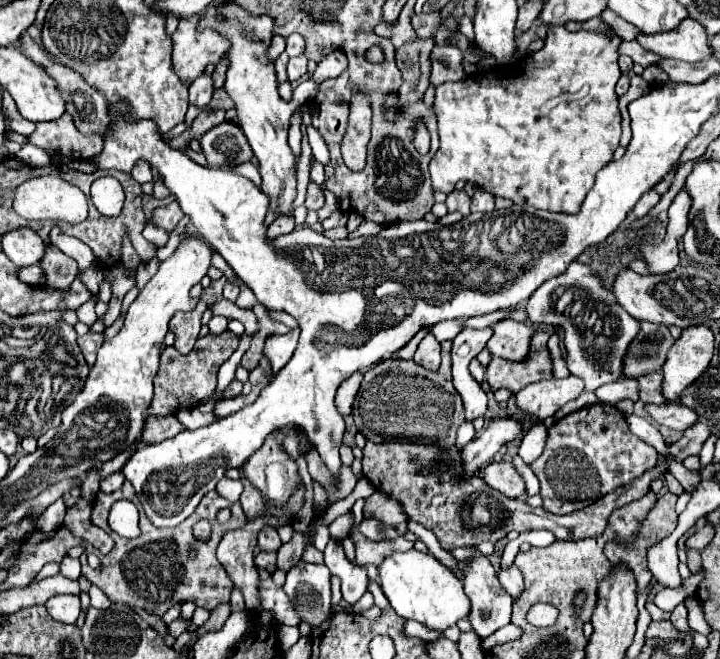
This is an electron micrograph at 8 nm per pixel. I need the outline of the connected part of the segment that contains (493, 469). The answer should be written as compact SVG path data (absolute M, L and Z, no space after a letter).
M490 462L484 468L484 482L512 498L520 498L526 492L524 480L510 462Z

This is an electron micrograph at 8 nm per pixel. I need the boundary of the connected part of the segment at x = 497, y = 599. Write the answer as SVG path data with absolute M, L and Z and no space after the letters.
M474 556L468 566L464 568L464 592L466 596L470 598L472 602L472 612L468 616L472 628L476 630L476 634L480 638L486 638L490 636L492 632L496 632L498 628L506 626L510 622L510 616L512 616L512 598L506 594L506 590L498 584L498 578L496 578L496 572L492 568L492 564L488 562L488 558L484 556Z

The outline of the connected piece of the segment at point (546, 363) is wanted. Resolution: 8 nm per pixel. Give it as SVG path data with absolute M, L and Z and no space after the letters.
M536 330L530 340L530 350L526 360L512 362L504 358L492 358L486 370L490 390L496 392L500 388L508 388L510 392L516 394L528 384L550 380L554 374L552 374L552 360L546 342L548 342L548 334L544 330Z

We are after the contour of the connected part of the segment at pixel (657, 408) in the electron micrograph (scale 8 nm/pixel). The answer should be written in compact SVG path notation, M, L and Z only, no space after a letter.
M670 402L670 404L646 404L644 406L646 412L650 414L650 418L662 426L668 426L672 430L680 430L684 432L688 426L692 426L698 420L698 414L678 402Z

